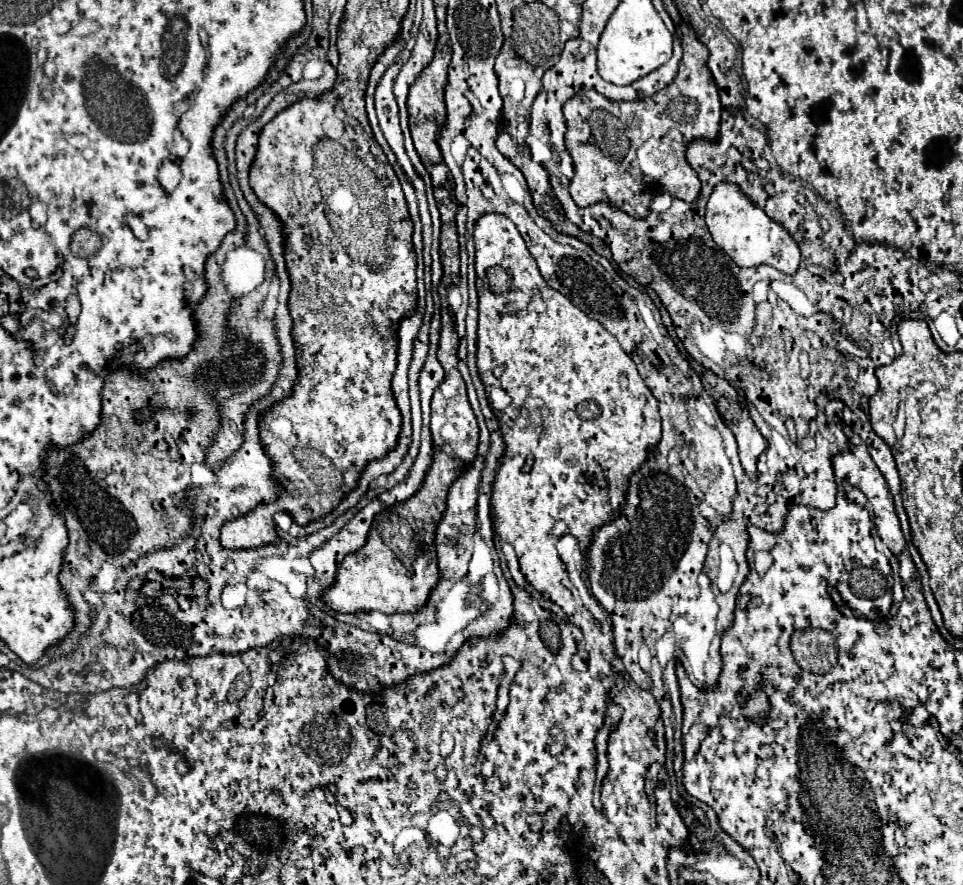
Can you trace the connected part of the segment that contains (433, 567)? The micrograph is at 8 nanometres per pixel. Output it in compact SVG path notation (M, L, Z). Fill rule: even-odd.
M384 507L372 521L364 547L346 555L336 571L336 583L322 591L328 609L340 613L380 611L414 613L430 597L438 581L434 531L424 531L424 515L412 515L408 507Z

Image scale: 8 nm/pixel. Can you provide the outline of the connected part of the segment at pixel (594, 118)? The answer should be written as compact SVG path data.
M676 27L676 31L684 43L682 45L684 57L680 61L680 69L674 81L666 89L658 91L654 97L640 101L610 101L598 95L594 89L590 89L578 93L578 97L564 104L564 117L566 117L564 143L574 161L574 177L570 179L570 197L576 201L576 205L588 207L598 201L608 201L614 207L626 211L628 215L644 219L650 213L650 201L656 193L668 191L678 199L696 201L700 193L700 179L686 161L686 147L696 137L708 141L716 139L720 129L722 107L720 107L718 87L706 65L708 47L704 47L704 43L698 41L696 33L692 39L692 35L682 33L682 27Z

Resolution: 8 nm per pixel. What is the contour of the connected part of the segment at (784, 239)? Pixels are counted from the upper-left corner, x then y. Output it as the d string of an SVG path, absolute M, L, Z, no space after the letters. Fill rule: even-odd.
M720 181L706 205L706 225L712 239L722 247L738 267L770 265L784 273L796 273L800 263L800 249L792 235L774 219L770 219L760 207L756 207L742 189L732 181Z

